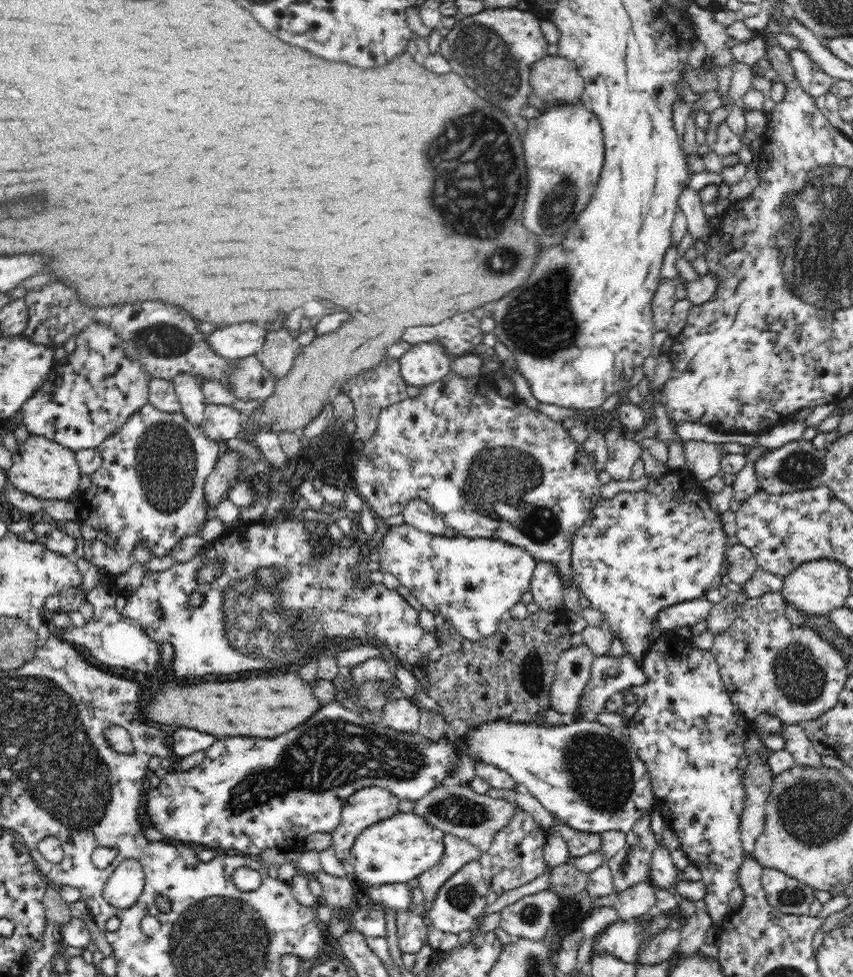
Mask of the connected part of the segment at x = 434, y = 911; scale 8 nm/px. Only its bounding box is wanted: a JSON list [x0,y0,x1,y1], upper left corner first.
[428,861,491,935]

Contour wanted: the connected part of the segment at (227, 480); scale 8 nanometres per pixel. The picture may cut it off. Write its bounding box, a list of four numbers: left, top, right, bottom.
[203,453,244,513]

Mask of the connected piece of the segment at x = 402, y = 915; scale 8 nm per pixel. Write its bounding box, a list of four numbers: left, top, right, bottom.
[395,910,427,954]

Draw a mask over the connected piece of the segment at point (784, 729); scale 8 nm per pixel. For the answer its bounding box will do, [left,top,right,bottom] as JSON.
[778,723,822,765]

